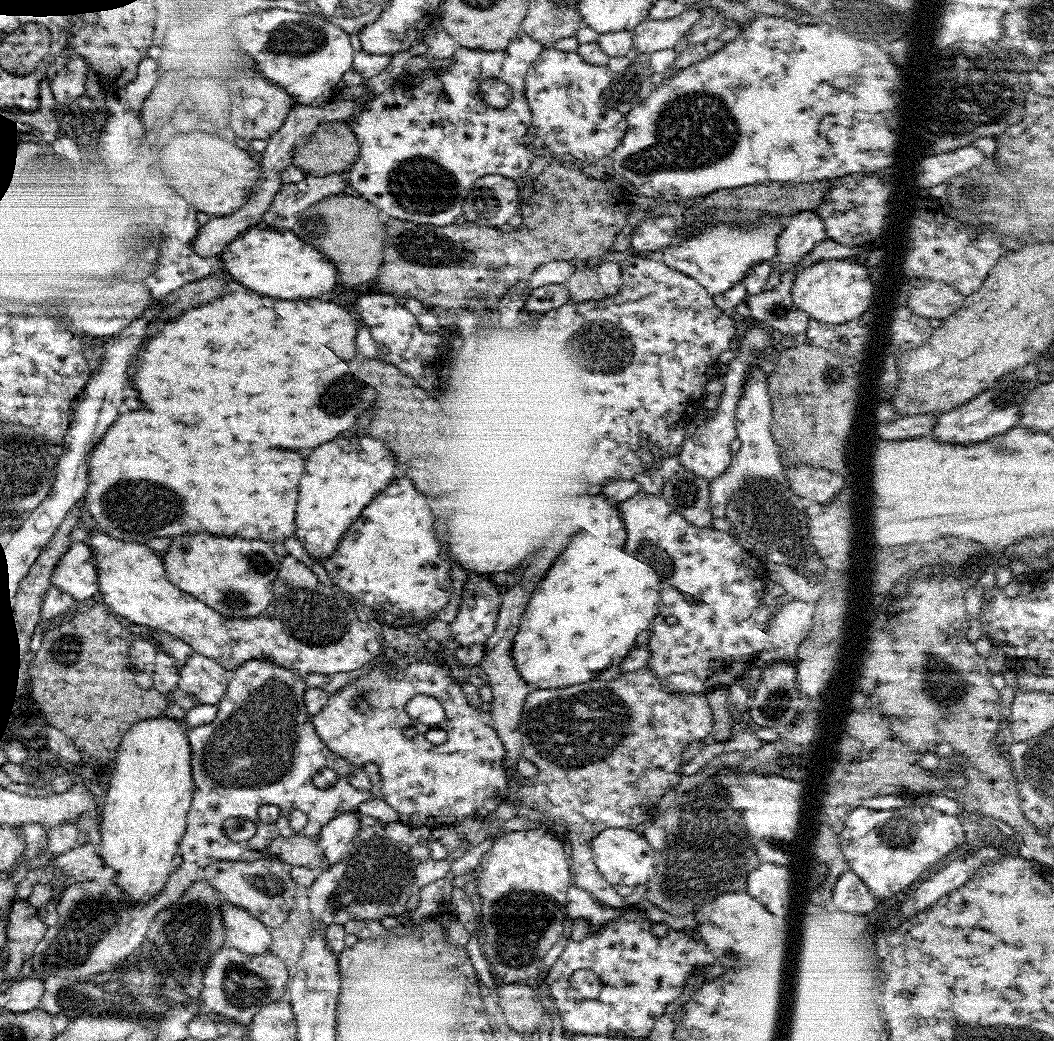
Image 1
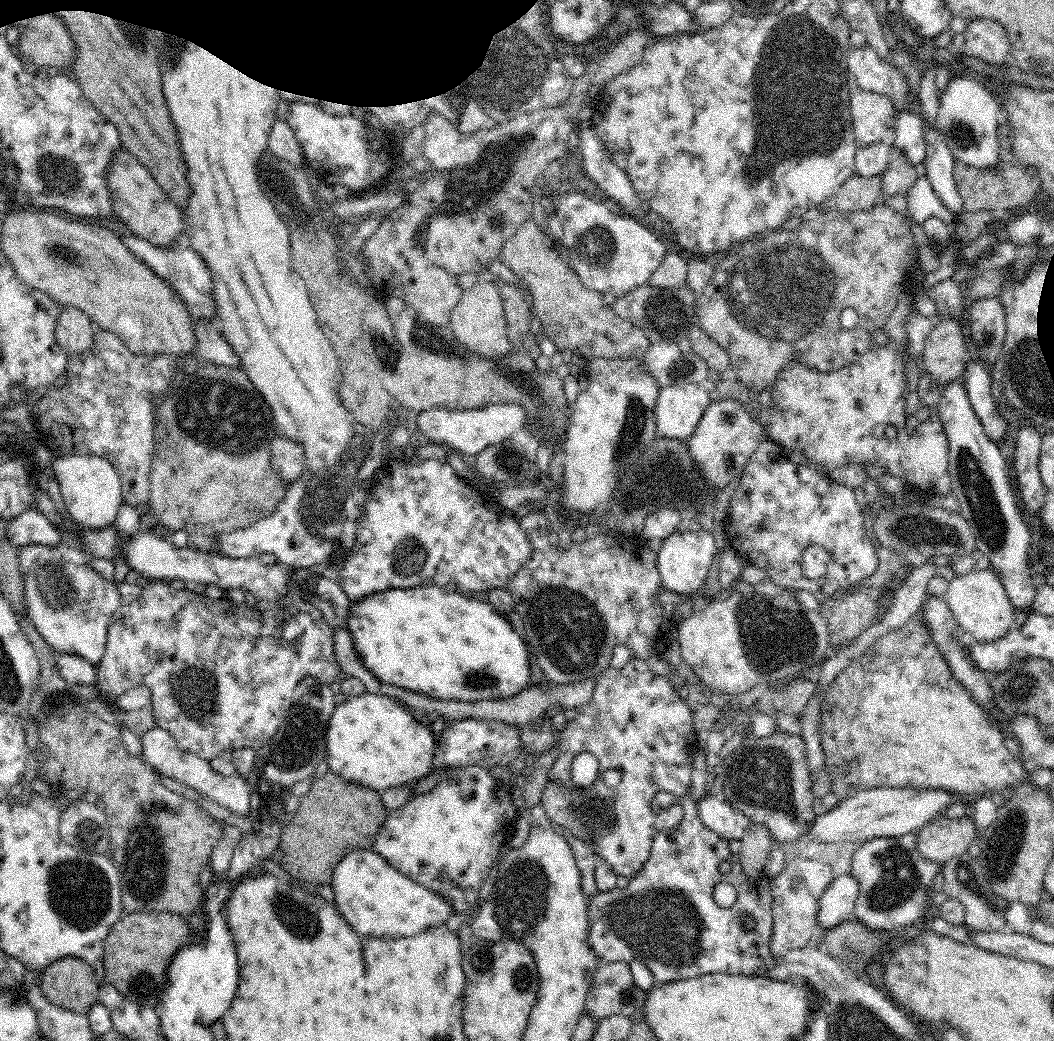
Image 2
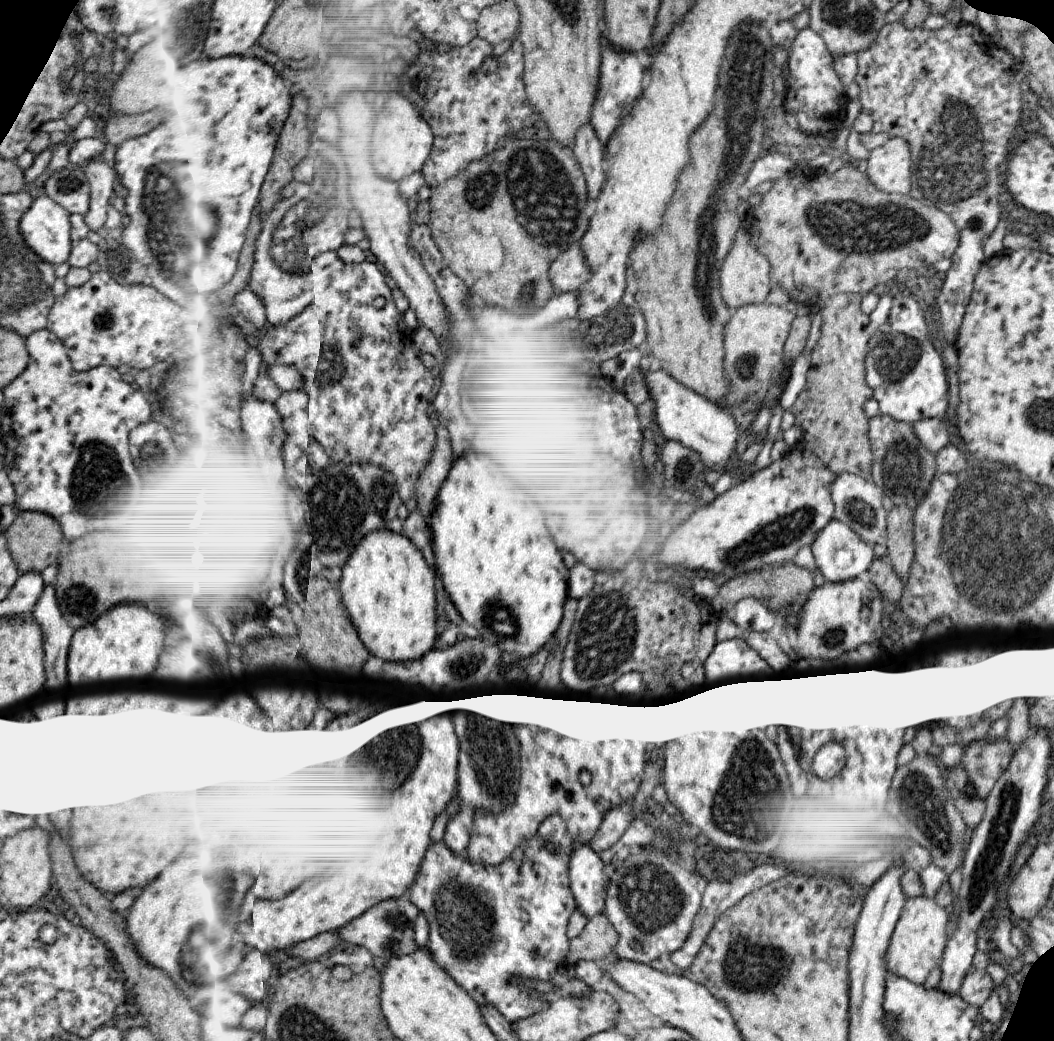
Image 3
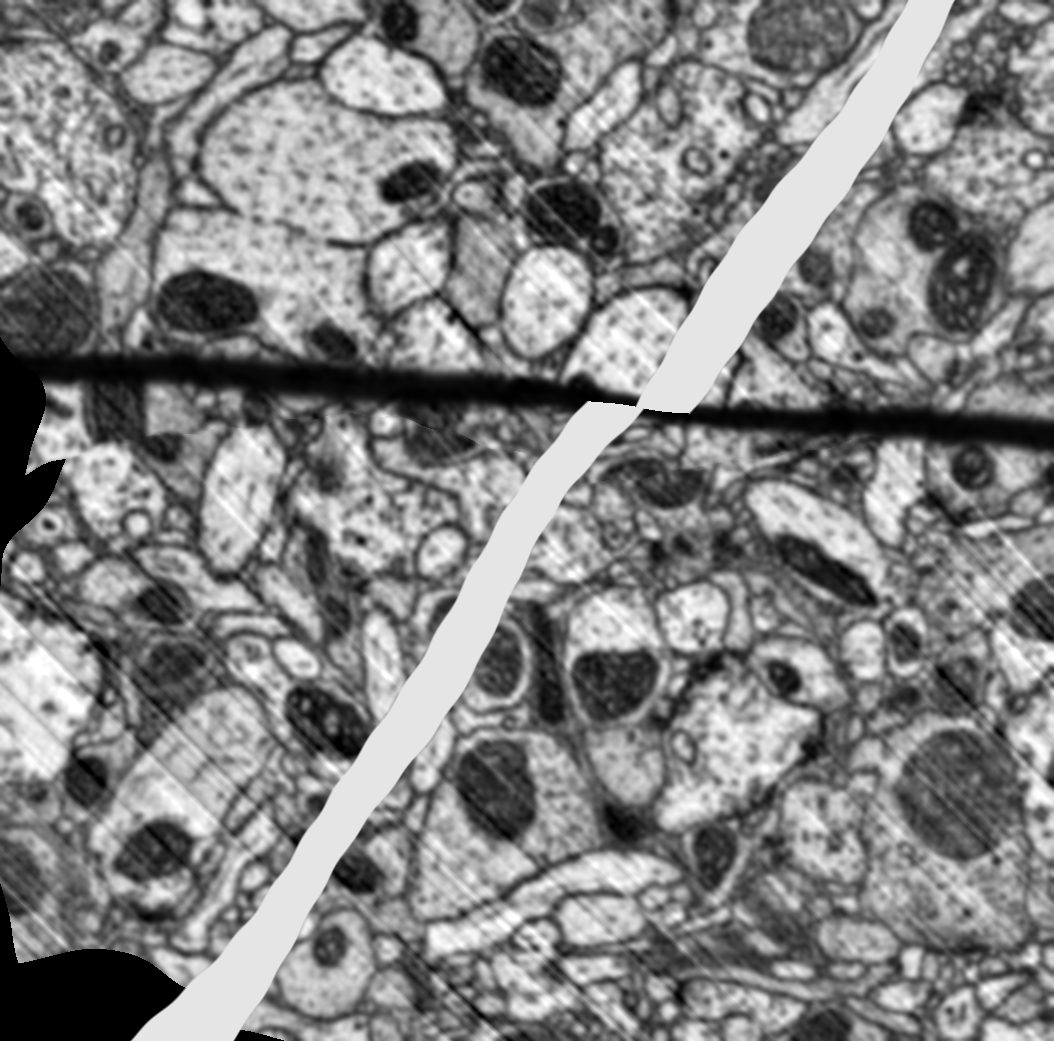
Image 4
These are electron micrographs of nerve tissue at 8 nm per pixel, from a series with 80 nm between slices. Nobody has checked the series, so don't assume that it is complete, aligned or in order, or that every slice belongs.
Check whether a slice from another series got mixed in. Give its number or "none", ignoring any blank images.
none

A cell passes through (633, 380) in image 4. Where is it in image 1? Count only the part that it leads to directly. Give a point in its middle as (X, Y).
(603, 592)

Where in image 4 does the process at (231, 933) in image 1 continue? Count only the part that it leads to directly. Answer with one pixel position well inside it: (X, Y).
(300, 660)

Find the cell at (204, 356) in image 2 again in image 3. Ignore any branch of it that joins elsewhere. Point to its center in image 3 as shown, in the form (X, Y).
(587, 149)

